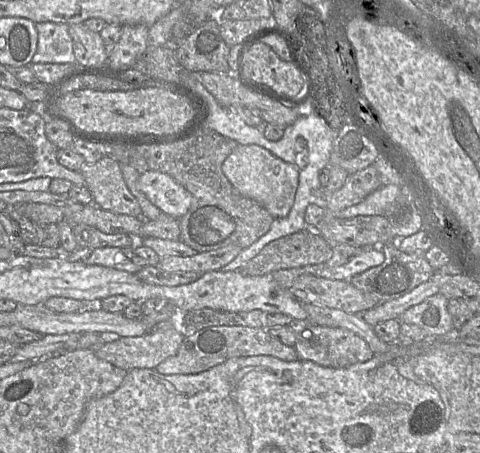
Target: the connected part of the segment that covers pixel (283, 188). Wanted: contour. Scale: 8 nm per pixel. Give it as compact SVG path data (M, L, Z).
M239 144L224 160L222 171L239 194L259 203L274 219L284 218L289 214L299 181L295 165L279 159L261 146Z

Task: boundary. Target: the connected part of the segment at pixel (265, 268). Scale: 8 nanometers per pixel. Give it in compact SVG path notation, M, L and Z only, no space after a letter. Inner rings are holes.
M306 227L265 245L238 271L248 276L326 263L332 255L332 244L316 230Z

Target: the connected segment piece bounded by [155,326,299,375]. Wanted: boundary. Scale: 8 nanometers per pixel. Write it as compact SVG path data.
M210 326L185 336L176 354L158 364L155 370L162 375L197 374L224 363L230 358L258 355L273 356L287 362L299 359L294 347L275 340L264 328Z

